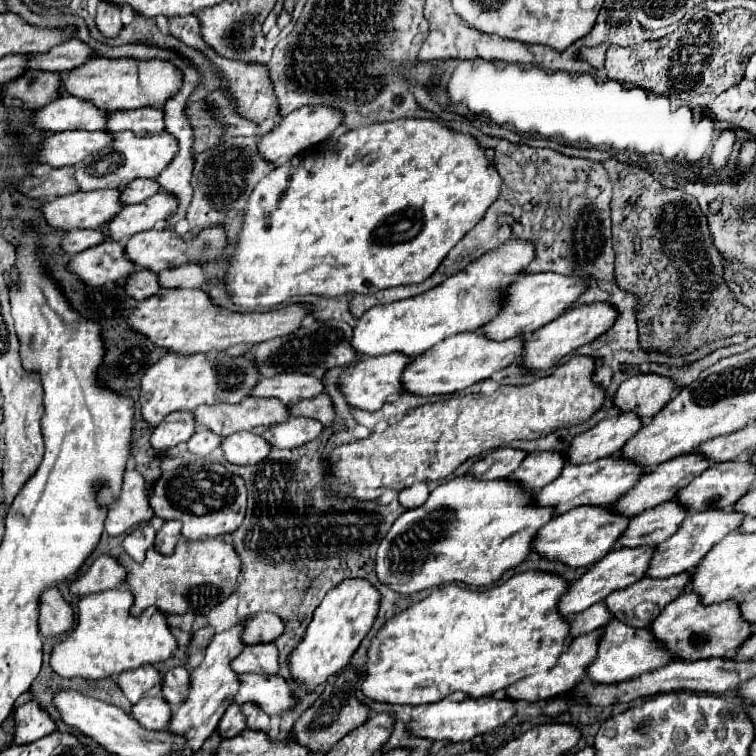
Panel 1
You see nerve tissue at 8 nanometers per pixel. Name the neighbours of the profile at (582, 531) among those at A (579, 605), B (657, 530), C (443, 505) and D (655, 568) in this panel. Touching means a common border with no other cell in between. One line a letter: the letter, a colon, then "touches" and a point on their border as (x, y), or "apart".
A: touches (601, 557)
B: touches (622, 532)
C: touches (537, 531)
D: apart

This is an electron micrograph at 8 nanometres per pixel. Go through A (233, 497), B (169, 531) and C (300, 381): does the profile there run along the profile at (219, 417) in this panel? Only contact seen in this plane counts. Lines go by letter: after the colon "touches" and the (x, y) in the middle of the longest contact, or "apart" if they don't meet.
A: apart
B: apart
C: touches (269, 398)

